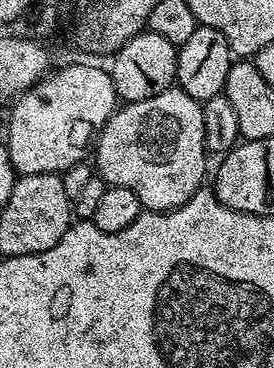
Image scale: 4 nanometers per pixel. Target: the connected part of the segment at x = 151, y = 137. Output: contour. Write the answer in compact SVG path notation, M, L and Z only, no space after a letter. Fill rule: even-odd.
M177 86L152 98L126 102L115 108L101 132L97 133L92 148L97 175L107 185L132 190L136 198L140 198L143 209L152 212L170 212L184 206L184 202L203 187L206 159L203 105Z

